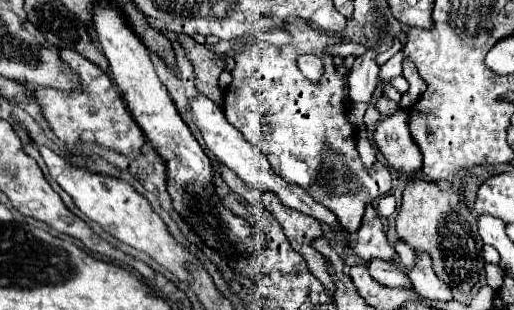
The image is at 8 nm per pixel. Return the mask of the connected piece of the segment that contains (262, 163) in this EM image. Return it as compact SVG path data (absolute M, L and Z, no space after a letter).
M196 96L194 100L190 100L188 106L190 106L190 112L192 112L192 116L194 116L196 126L198 126L200 132L202 132L202 138L204 138L204 142L206 142L206 148L208 148L220 162L224 162L228 168L232 168L244 182L248 182L248 184L252 184L252 186L256 186L256 188L272 190L286 206L290 206L290 208L294 208L294 210L298 210L298 212L302 212L302 214L308 214L308 216L312 216L312 218L316 218L316 220L322 220L322 222L328 224L328 226L340 228L336 216L334 216L332 212L328 212L328 208L324 208L322 204L318 204L316 200L312 200L300 186L294 186L294 184L288 184L286 180L282 180L282 178L270 168L268 158L266 158L258 148L254 148L250 142L246 142L246 138L226 120L224 112L222 112L212 100L208 100L206 96Z

